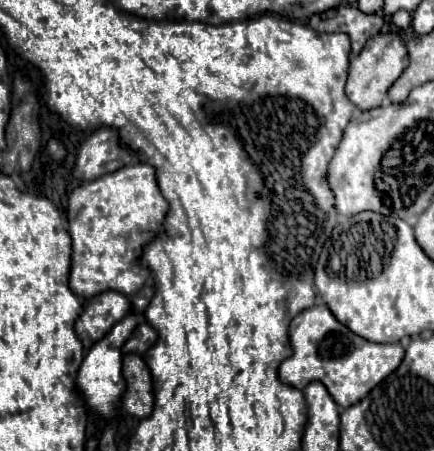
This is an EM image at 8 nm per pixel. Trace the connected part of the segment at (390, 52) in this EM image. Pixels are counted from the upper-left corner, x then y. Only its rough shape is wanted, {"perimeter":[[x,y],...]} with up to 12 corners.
{"perimeter":[[379,33],[351,59],[345,95],[379,107],[409,65],[399,33]]}

